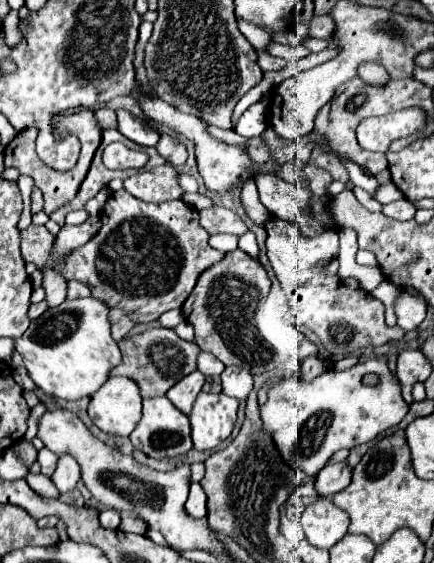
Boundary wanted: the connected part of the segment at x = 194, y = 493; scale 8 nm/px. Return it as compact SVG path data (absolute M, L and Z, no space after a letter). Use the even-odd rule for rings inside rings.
M191 484L191 490L189 490L189 498L185 502L185 512L199 520L199 518L205 518L207 516L207 506L205 506L205 492L201 488L201 484Z

